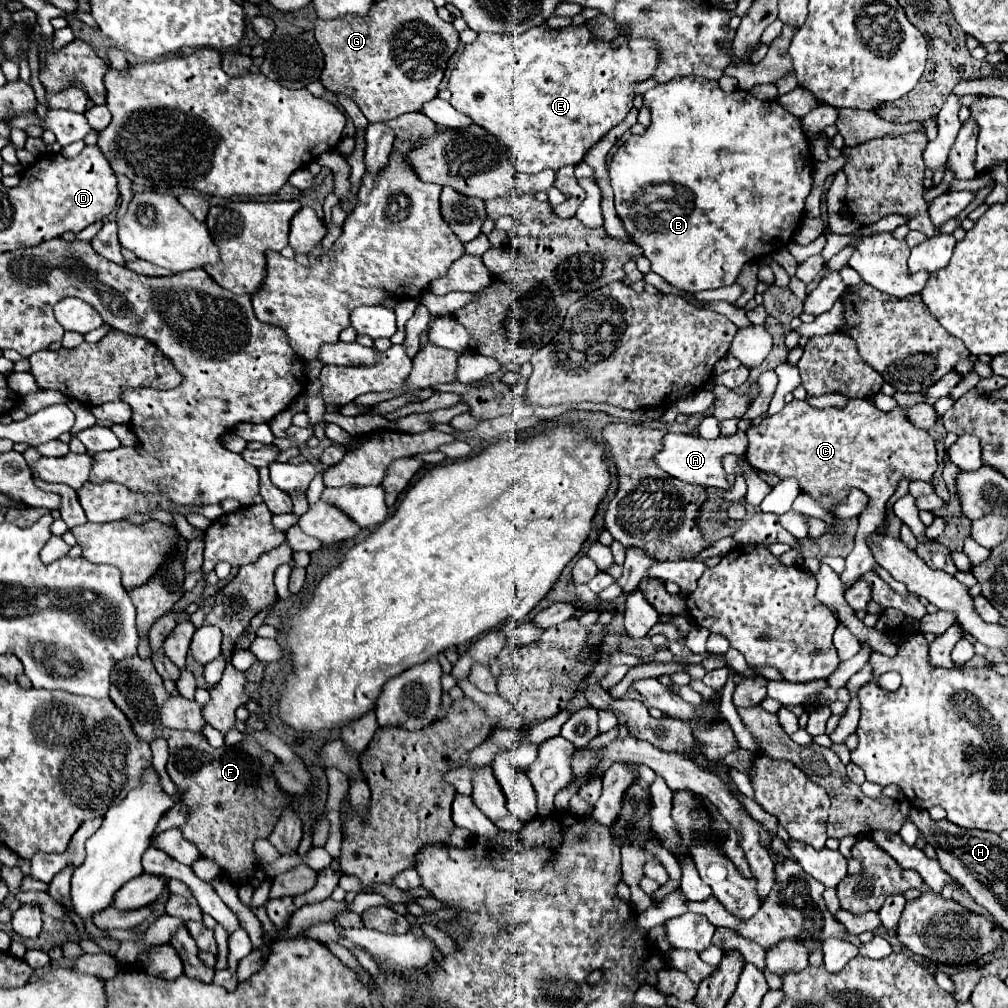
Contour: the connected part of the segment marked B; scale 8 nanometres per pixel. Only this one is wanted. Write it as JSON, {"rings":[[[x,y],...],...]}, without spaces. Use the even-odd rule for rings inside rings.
{"rings":[[[679,76],[667,84],[657,84],[653,90],[645,92],[645,104],[651,108],[651,124],[645,128],[643,134],[629,136],[629,140],[617,148],[617,152],[611,156],[611,162],[609,162],[609,176],[611,176],[611,186],[615,192],[617,216],[621,218],[625,232],[635,240],[635,244],[643,248],[643,256],[651,262],[651,270],[659,274],[661,278],[665,278],[669,284],[685,292],[701,292],[701,290],[731,286],[739,270],[743,268],[743,264],[757,262],[763,256],[769,256],[771,252],[777,252],[779,248],[787,246],[793,240],[793,234],[803,218],[805,198],[809,196],[809,190],[811,190],[813,162],[809,158],[809,144],[801,130],[801,122],[789,112],[785,112],[783,106],[779,106],[777,102],[757,100],[751,92],[745,92],[745,90],[735,90],[727,94],[719,88],[715,80],[703,80],[701,76]],[[659,184],[671,184],[675,194],[671,198],[655,196],[651,200],[651,210],[647,210],[647,188],[659,186]]]}

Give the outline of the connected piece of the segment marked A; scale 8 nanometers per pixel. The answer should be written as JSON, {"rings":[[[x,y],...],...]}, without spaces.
{"rings":[[[669,432],[663,438],[663,450],[655,456],[655,462],[659,468],[669,472],[671,476],[689,482],[689,484],[701,484],[721,490],[731,490],[731,482],[727,480],[727,472],[723,470],[723,458],[727,454],[745,454],[747,450],[747,436],[745,432],[737,432],[733,436],[719,436],[715,440],[705,440],[701,436],[689,436],[689,434],[673,434]]]}

